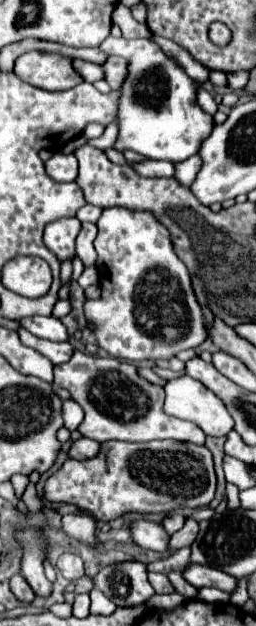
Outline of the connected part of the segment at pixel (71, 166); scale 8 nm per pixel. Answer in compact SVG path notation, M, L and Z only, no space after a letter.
M56 153L54 157L50 157L46 163L46 173L54 179L54 181L74 181L76 173L78 173L78 165L76 165L76 157L70 153L70 155L60 155Z

